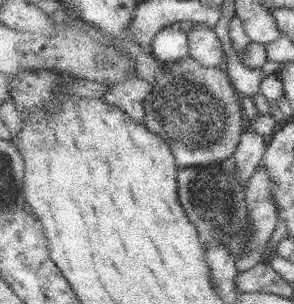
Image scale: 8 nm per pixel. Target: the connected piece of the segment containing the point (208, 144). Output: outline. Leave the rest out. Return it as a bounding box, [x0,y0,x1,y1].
[143,56,244,167]

